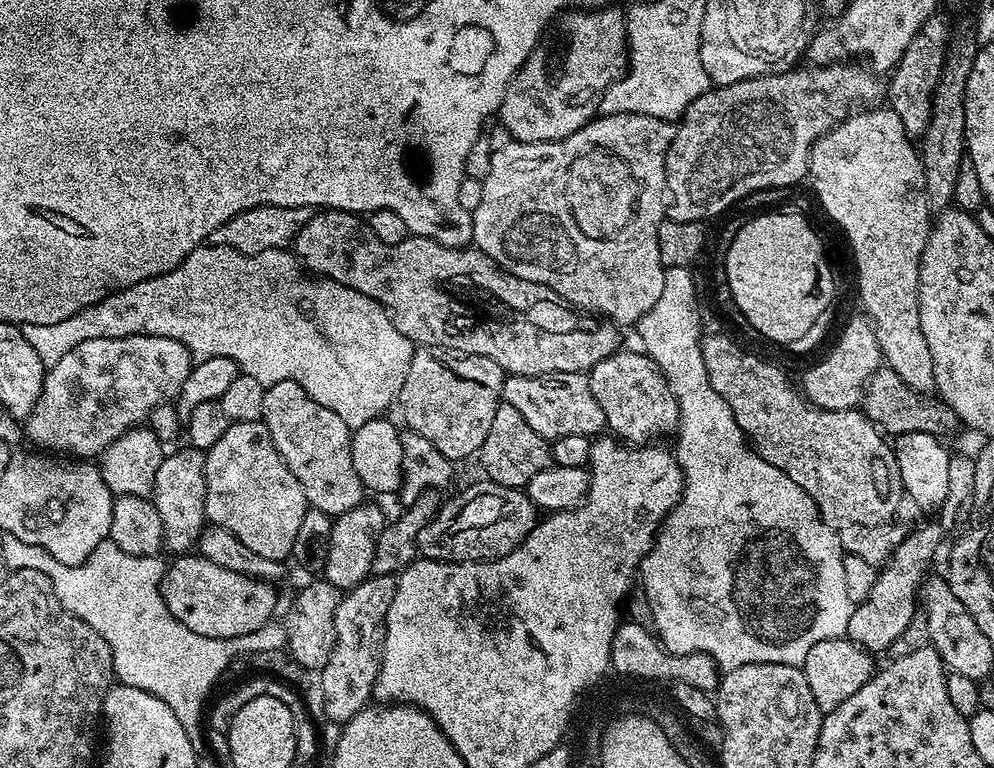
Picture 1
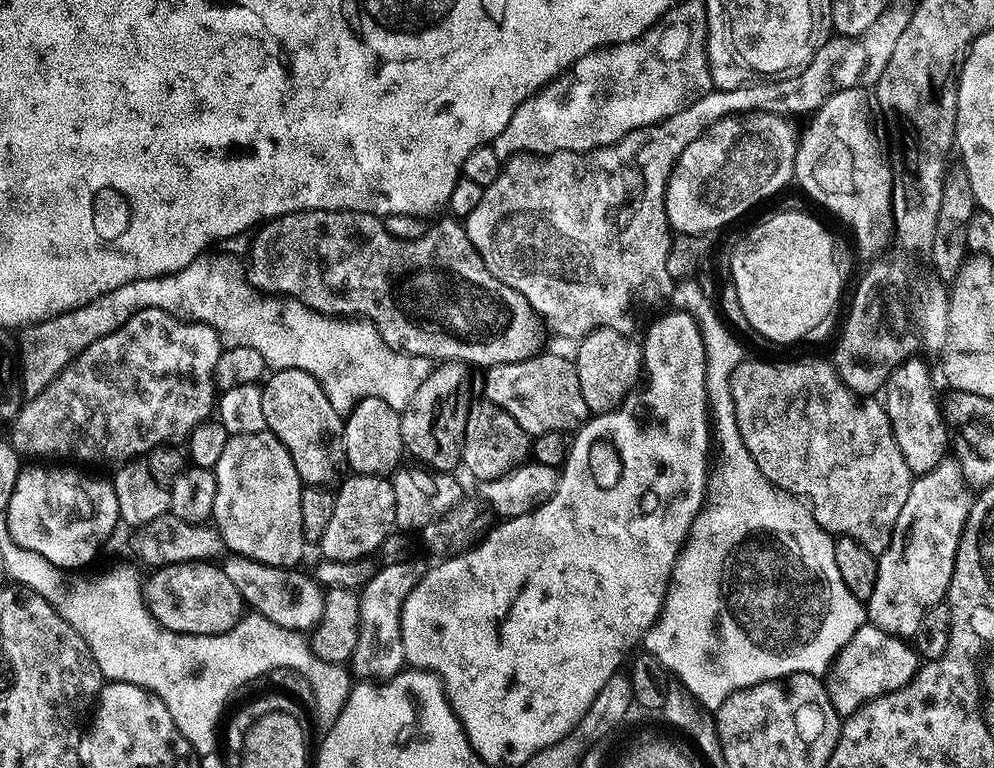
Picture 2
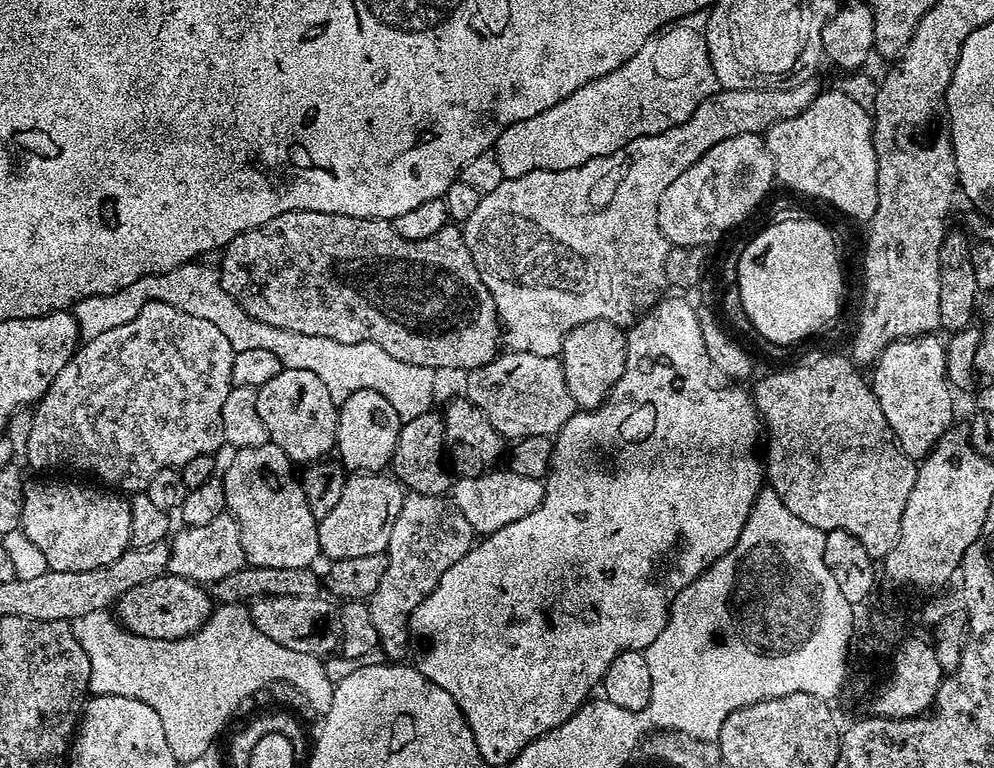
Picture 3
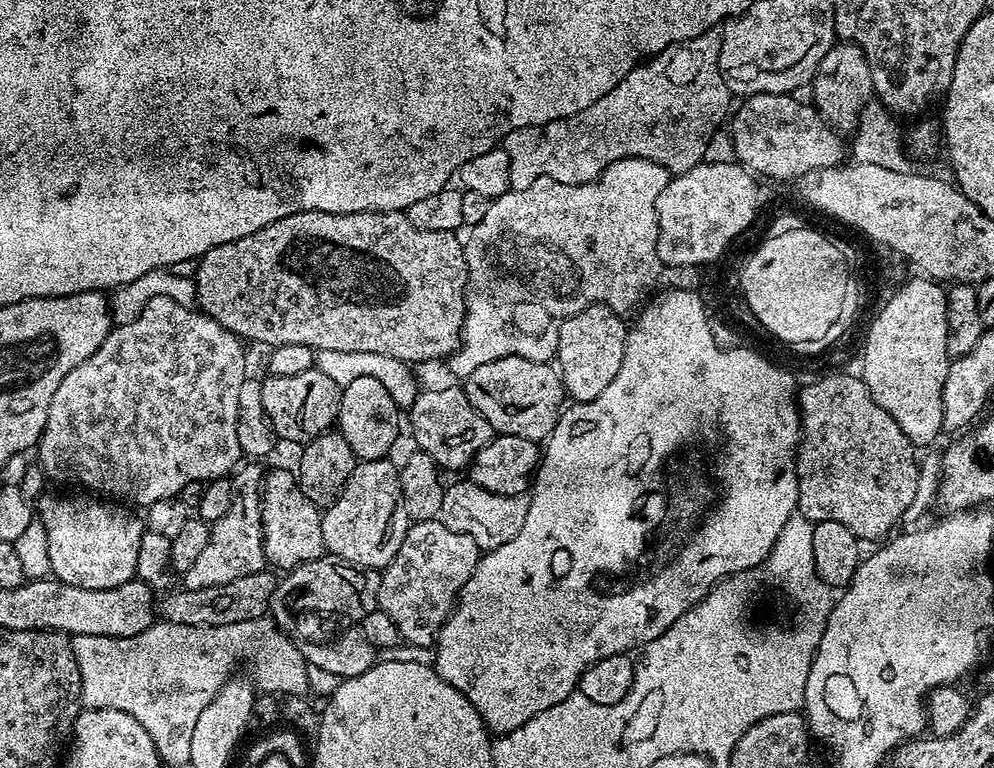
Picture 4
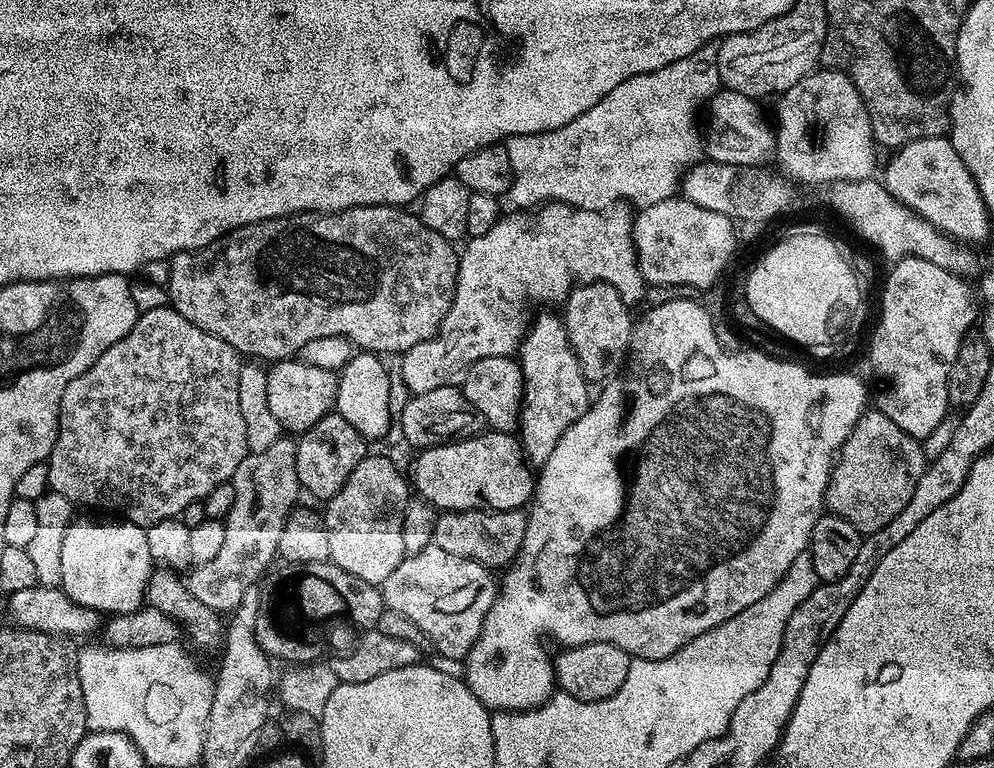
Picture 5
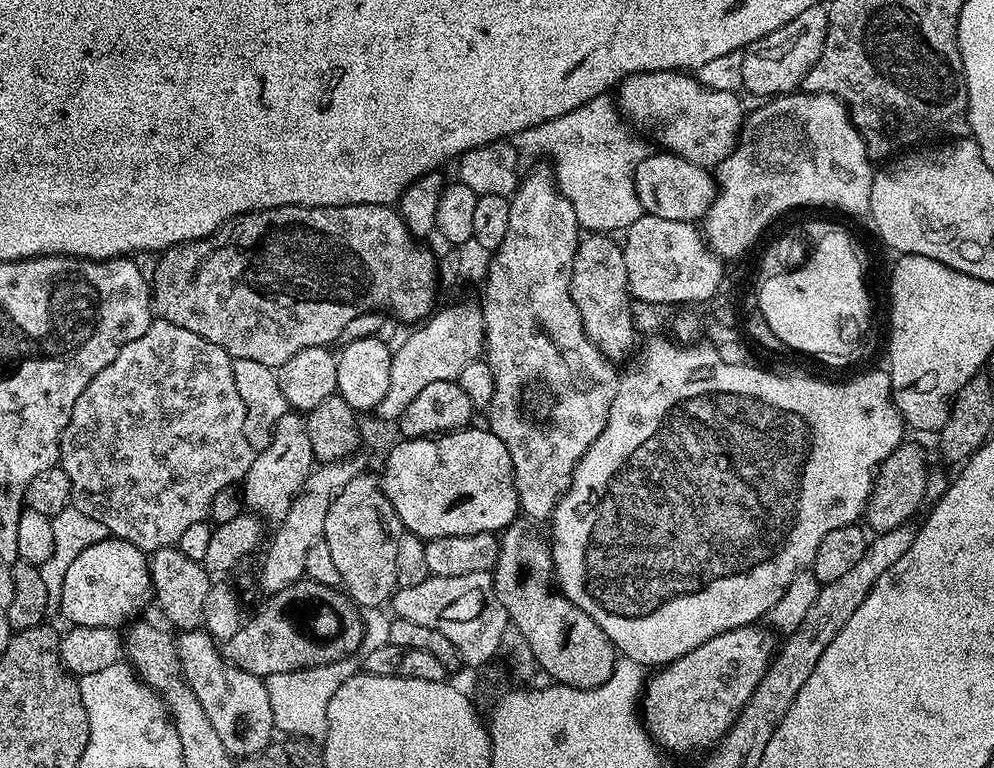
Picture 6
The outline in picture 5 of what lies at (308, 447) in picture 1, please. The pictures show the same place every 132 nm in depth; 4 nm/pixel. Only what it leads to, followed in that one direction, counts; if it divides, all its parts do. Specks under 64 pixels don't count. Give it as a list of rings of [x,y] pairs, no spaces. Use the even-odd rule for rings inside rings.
[[[298,358],[273,363],[267,369],[266,395],[270,410],[278,418],[281,429],[288,434],[303,434],[336,407],[337,373],[321,370],[318,366],[306,366]]]

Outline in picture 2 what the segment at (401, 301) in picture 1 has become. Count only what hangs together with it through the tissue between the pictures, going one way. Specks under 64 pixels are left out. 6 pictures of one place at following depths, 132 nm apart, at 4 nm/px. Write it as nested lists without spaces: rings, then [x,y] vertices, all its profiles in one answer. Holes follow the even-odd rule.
[[[334,210],[291,212],[259,225],[258,231],[255,233],[255,235],[257,234],[256,238],[254,236],[250,242],[250,255],[246,260],[246,275],[249,282],[255,288],[259,288],[261,292],[265,294],[279,293],[282,296],[290,296],[294,300],[301,300],[306,307],[313,308],[316,312],[323,312],[325,316],[341,317],[343,314],[355,314],[357,317],[369,320],[391,348],[396,348],[399,352],[408,352],[411,356],[424,356],[433,362],[459,362],[469,366],[477,364],[480,370],[487,370],[496,364],[513,364],[537,355],[545,347],[543,344],[546,328],[540,315],[532,309],[526,298],[522,298],[522,294],[518,294],[518,290],[498,282],[498,278],[494,278],[494,274],[490,274],[490,270],[486,270],[486,262],[482,262],[478,250],[474,250],[463,223],[456,218],[447,219],[437,219],[435,221],[437,224],[433,228],[431,225],[425,230],[422,238],[403,240],[402,238],[394,238],[394,234],[390,234],[386,230],[383,219],[369,212],[335,212]]]

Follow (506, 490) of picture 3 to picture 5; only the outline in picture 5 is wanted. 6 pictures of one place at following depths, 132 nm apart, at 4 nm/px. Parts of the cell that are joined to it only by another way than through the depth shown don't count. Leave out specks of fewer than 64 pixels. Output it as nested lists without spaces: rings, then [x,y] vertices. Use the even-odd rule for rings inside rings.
[[[519,508],[501,512],[440,512],[436,517],[432,544],[446,550],[446,554],[476,560],[489,570],[503,569],[520,553],[527,525],[528,512]]]

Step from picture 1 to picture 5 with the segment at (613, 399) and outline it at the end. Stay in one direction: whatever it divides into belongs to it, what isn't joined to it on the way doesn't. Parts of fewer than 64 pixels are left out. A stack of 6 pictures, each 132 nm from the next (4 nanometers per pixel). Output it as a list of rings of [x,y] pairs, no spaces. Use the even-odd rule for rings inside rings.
[[[594,282],[579,284],[562,305],[564,329],[570,346],[582,366],[582,374],[590,382],[607,382],[623,369],[632,343],[632,326],[629,305],[614,290],[614,286]]]

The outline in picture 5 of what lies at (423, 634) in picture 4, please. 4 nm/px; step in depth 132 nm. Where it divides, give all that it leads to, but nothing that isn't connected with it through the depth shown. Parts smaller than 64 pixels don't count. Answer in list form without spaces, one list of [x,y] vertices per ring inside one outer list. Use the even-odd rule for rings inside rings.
[[[430,546],[413,556],[405,555],[404,561],[386,578],[382,585],[384,607],[387,611],[402,614],[402,618],[410,618],[418,630],[422,630],[425,641],[433,644],[448,660],[463,661],[468,651],[478,642],[482,634],[482,626],[490,606],[494,606],[498,591],[498,580],[489,569],[470,558],[462,558],[456,554],[446,554],[446,550]]]

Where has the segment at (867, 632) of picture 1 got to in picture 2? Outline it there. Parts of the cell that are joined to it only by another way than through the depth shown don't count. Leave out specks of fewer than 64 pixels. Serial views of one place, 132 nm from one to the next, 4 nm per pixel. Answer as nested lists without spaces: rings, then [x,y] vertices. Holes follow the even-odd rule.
[[[946,458],[927,475],[913,479],[906,506],[898,513],[890,546],[879,553],[876,561],[874,594],[866,602],[867,623],[888,636],[916,635],[923,616],[947,597],[972,502],[970,489],[955,459]]]

